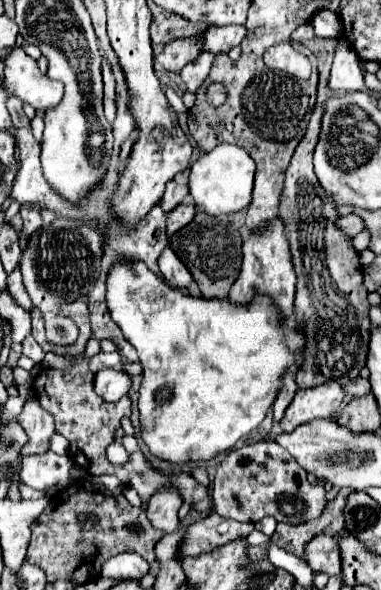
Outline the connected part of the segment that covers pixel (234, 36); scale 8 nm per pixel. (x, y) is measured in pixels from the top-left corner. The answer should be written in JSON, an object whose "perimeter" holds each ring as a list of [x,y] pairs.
{"perimeter":[[[226,25],[226,27],[208,27],[204,33],[204,51],[228,53],[232,47],[240,45],[246,39],[248,29],[244,25]]]}

